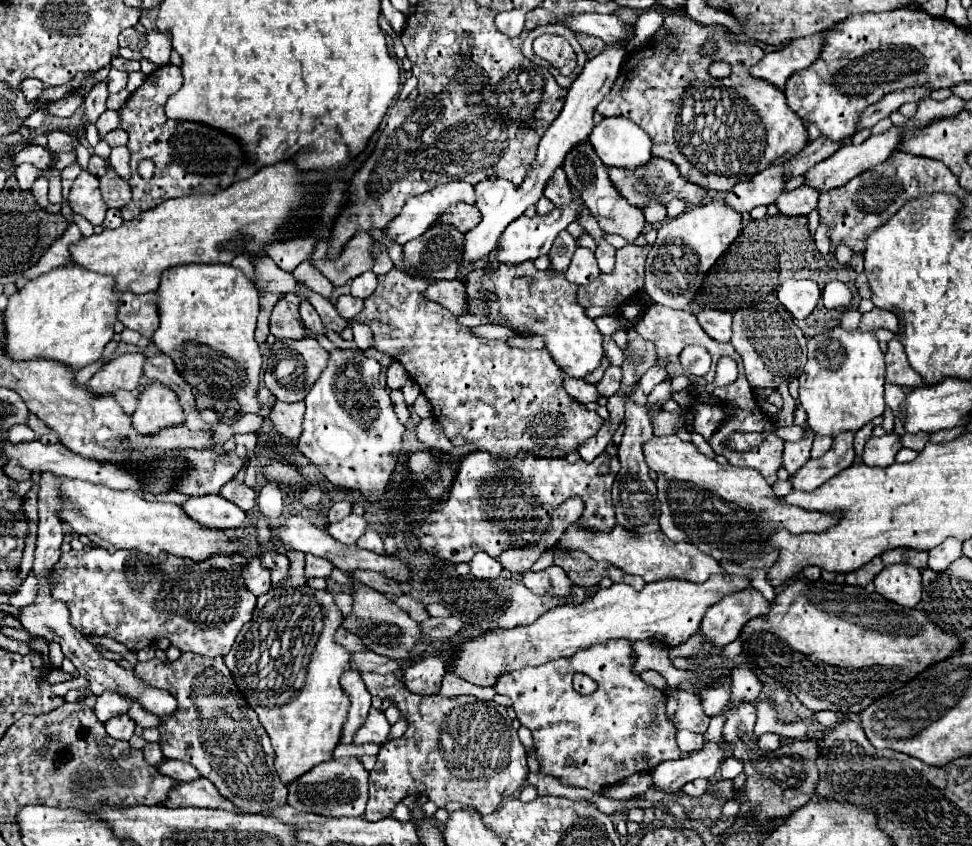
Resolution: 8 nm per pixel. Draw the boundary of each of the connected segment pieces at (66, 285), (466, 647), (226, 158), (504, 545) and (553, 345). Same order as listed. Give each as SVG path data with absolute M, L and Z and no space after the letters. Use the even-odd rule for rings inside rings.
M80 265L52 269L30 279L16 291L4 311L6 351L12 359L56 359L72 369L80 369L100 359L104 345L114 335L118 315L118 291L114 277L102 275Z
M712 575L704 583L690 583L684 579L660 579L648 583L642 591L634 591L626 583L614 583L608 589L598 589L582 605L564 605L546 611L534 623L510 631L492 631L466 641L456 649L454 673L468 683L490 687L500 675L522 669L526 665L542 665L560 657L570 657L580 649L614 639L654 639L668 643L668 647L682 645L698 631L706 609L722 597L740 593L750 587L748 577Z
M176 65L158 67L146 81L130 95L126 105L120 109L120 127L128 131L128 149L130 149L130 187L132 201L122 207L122 217L126 221L138 217L140 213L164 203L166 199L192 195L192 193L214 193L222 187L228 187L236 179L236 169L240 169L246 161L246 153L242 143L210 125L192 123L192 121L174 121L164 113L164 105L170 95L180 89L182 73ZM140 159L152 159L156 165L154 177L144 181L136 173L136 165Z
M476 451L462 459L448 499L426 517L426 525L414 529L414 535L420 539L422 549L432 551L452 563L470 561L476 551L498 557L510 547L522 547L524 543L540 539L542 529L546 527L546 513L572 495L582 495L584 499L586 509L580 517L584 527L610 531L616 525L610 489L618 469L618 459L610 459L606 453L602 453L594 463L580 459L570 465L566 459L536 459L532 455L504 461ZM604 463L610 465L610 473L606 475L598 471ZM518 527L524 529L520 531Z
M534 261L518 265L500 263L498 267L486 263L466 275L464 287L470 315L488 315L490 325L514 327L514 331L522 331L524 337L542 337L552 359L570 377L582 379L600 365L604 335L598 331L594 319L586 315L586 309L578 305L578 287L574 287L564 273L554 269L540 271L534 267Z

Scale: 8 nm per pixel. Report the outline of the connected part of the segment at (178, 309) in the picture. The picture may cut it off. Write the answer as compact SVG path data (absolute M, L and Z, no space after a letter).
M178 265L162 273L158 287L160 327L154 331L154 345L172 357L178 373L192 387L194 395L208 395L220 401L236 401L244 413L260 413L256 399L258 375L262 369L260 345L254 339L258 319L258 289L254 283L232 265Z

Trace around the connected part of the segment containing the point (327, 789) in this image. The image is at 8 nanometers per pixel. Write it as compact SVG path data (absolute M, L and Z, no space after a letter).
M358 759L326 761L308 773L300 775L288 785L288 805L302 813L316 813L326 817L362 817L368 801L368 771Z

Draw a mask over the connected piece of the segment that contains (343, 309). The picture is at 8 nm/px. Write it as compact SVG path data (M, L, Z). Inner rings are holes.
M342 295L342 297L338 297L336 309L344 319L354 319L354 315L358 315L364 309L364 301L358 297L352 297L352 295Z

